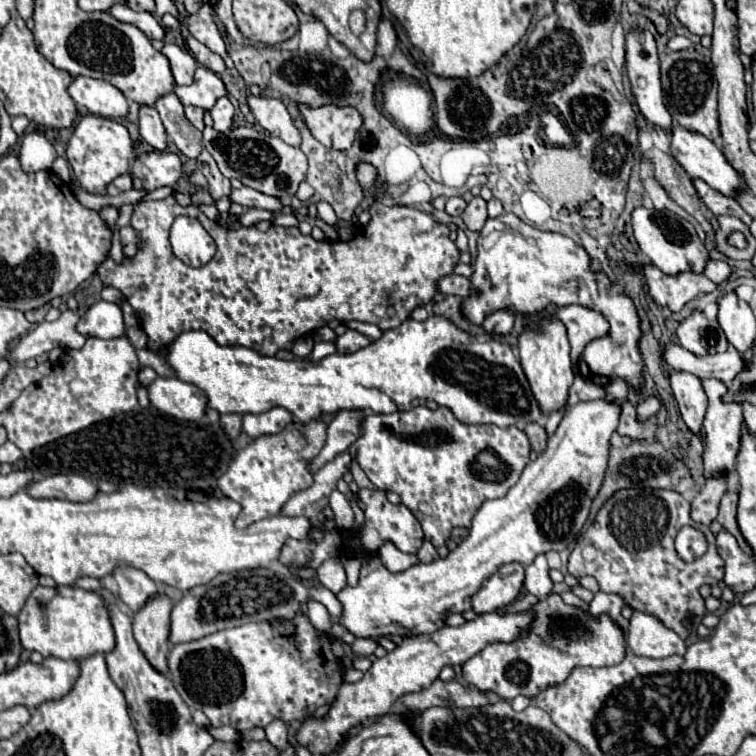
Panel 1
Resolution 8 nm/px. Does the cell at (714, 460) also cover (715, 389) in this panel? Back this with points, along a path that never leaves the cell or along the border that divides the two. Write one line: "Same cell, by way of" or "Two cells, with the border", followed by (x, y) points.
Same cell, by way of (716, 427)

